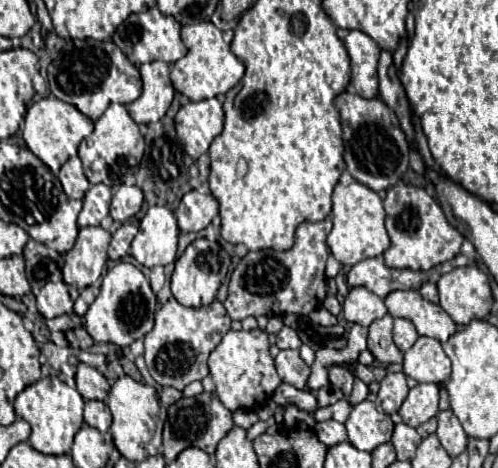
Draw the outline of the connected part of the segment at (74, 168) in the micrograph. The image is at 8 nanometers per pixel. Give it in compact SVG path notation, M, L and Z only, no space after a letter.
M69 157L69 161L59 171L59 181L63 185L63 191L71 199L83 199L91 183L87 181L79 157Z

